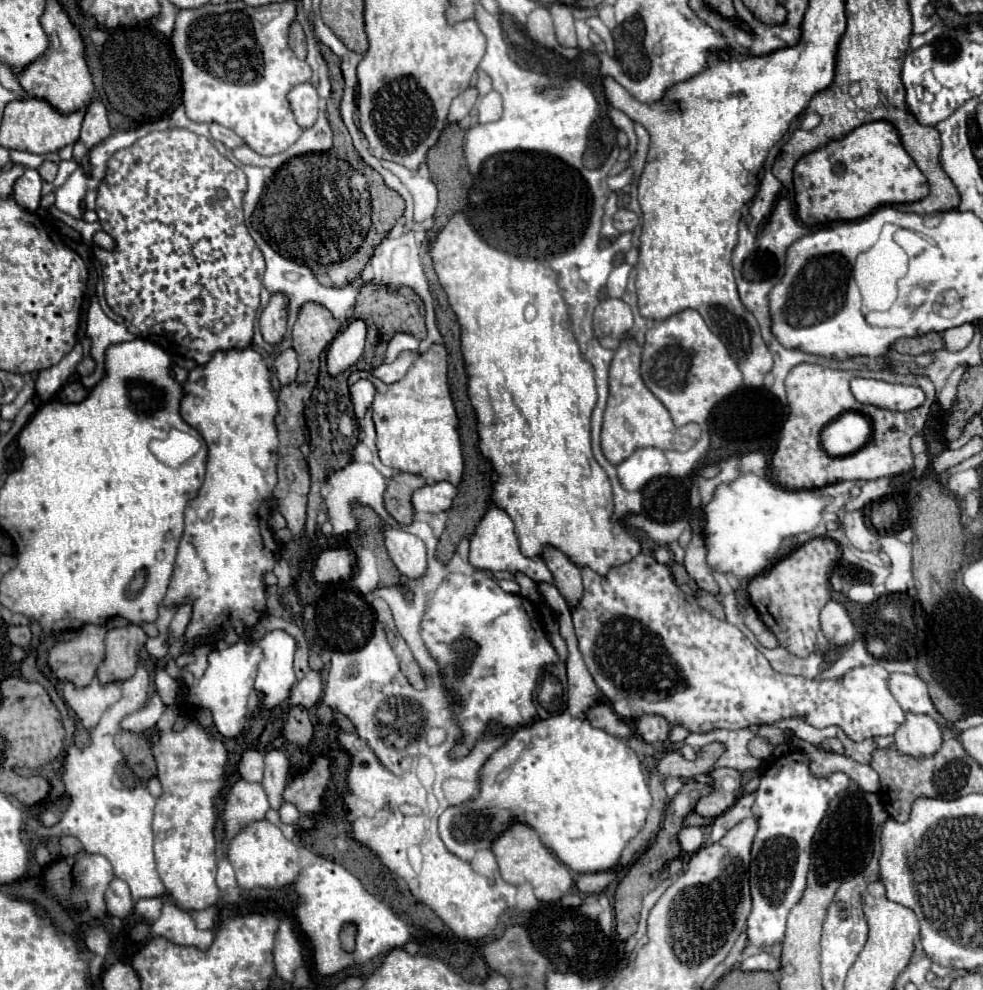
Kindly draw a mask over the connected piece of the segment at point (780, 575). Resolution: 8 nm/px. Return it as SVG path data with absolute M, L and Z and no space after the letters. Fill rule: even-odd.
M817 537L797 547L791 555L773 565L771 571L757 575L755 579L749 581L749 599L759 611L761 621L775 635L779 647L791 651L791 655L807 657L815 653L817 631L821 629L819 613L831 599L833 591L829 585L829 575L839 559L839 543L827 537Z

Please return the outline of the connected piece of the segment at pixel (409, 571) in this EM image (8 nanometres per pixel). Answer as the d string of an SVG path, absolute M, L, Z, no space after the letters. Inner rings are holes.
M385 525L385 547L401 575L409 579L419 579L425 575L427 551L419 537Z

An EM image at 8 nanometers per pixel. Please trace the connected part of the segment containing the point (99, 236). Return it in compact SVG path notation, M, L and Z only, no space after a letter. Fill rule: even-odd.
M102 230L98 231L93 236L92 242L95 246L104 248L106 250L112 250L115 247L114 239Z

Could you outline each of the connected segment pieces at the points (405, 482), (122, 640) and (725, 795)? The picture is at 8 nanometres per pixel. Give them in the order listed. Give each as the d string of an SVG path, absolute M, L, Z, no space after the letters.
M395 473L385 489L385 507L389 515L399 525L409 525L413 521L413 507L411 507L411 493L425 485L421 475L411 473Z
M127 625L121 629L109 629L105 637L105 661L99 667L99 683L115 683L131 679L141 661L141 647L147 641L147 633L139 625Z
M715 769L711 775L715 777L713 793L701 797L695 807L701 817L719 817L737 801L741 793L741 773L737 769Z

